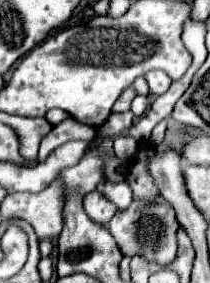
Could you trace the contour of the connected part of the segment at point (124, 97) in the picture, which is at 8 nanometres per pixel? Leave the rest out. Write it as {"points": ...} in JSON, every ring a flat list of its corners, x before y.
{"points":[[127,88,127,90,119,96,119,100,115,102,113,112,125,112,125,110,129,110,129,106,131,106,131,100,133,100,133,98,135,98,133,88]]}

